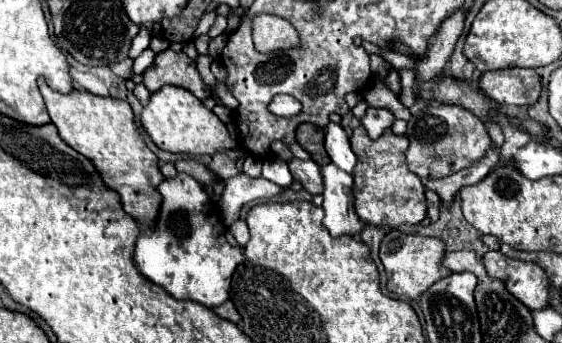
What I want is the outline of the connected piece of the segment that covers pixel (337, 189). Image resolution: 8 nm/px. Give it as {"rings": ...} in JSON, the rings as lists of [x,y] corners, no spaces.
{"rings":[[[333,163],[321,167],[323,175],[323,225],[333,237],[339,235],[357,235],[365,223],[359,221],[355,213],[353,199],[353,177]]]}

